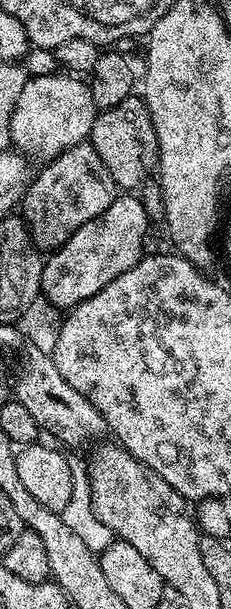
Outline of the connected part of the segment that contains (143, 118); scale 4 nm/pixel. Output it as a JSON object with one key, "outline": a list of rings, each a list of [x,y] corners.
{"outline":[[[133,94],[118,102],[118,106],[97,111],[90,143],[98,154],[107,179],[117,189],[139,189],[145,183],[143,180],[148,176],[148,168],[157,167],[160,141],[156,139],[156,123],[152,121],[148,105],[139,95]]]}

